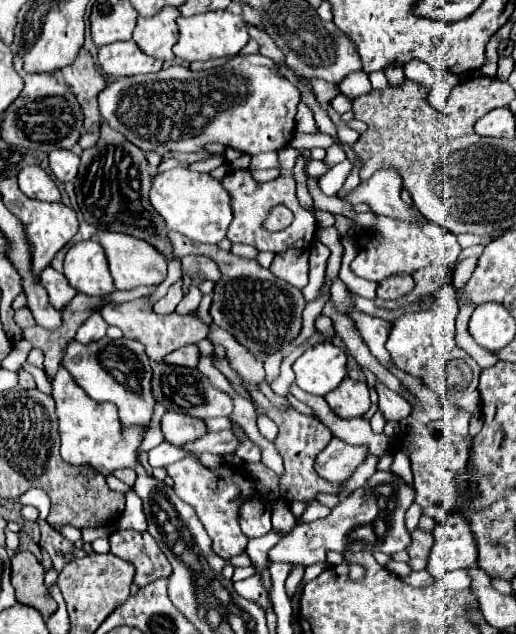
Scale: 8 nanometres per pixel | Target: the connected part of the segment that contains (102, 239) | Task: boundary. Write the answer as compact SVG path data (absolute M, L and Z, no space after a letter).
M102 231L98 235L98 243L102 245L108 263L110 263L110 273L114 279L114 287L120 291L128 291L140 285L154 285L162 283L166 279L166 267L168 259L162 259L160 251L154 251L150 243L142 243L142 239L134 239L132 235L122 235L122 233L112 233L112 231Z

